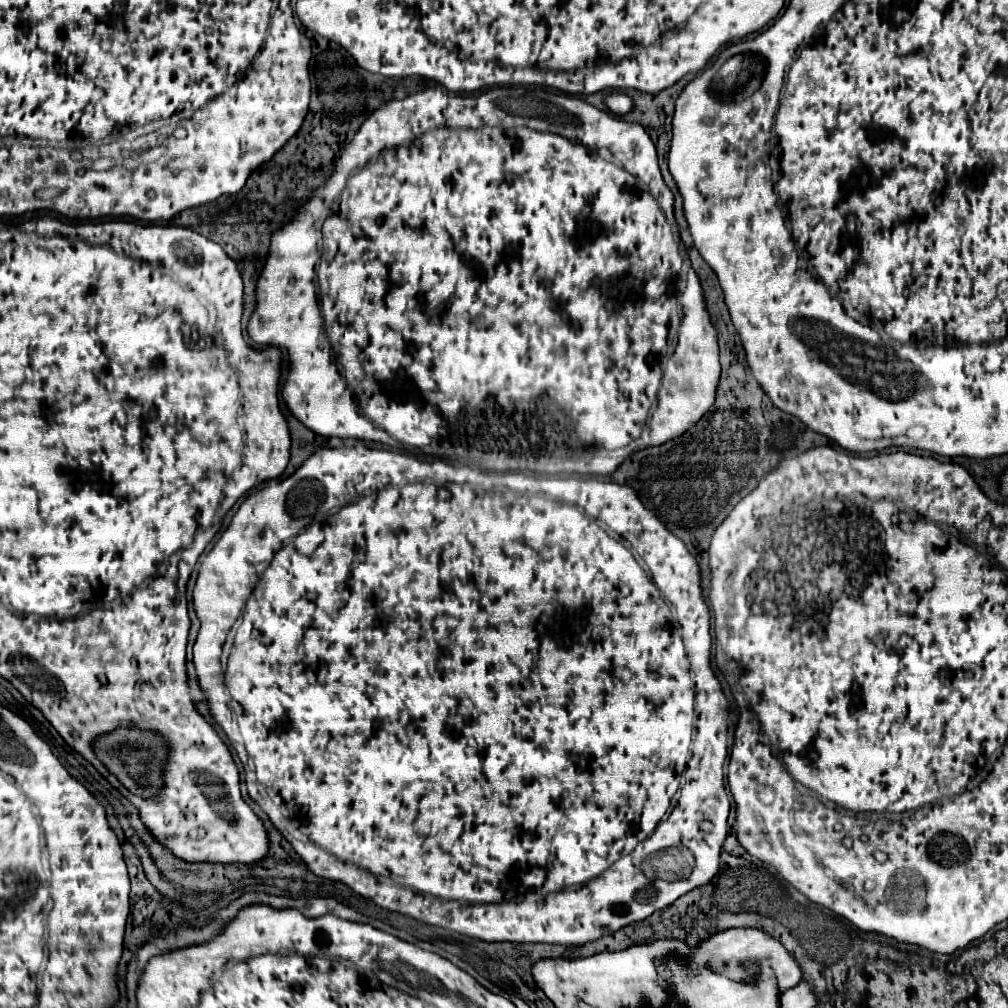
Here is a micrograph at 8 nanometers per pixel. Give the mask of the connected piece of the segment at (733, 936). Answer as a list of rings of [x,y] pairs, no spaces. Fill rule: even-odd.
[[[730,928],[730,930],[718,932],[694,950],[694,960],[706,960],[706,964],[714,964],[714,968],[726,966],[726,972],[730,972],[734,980],[746,980],[746,964],[752,964],[754,960],[758,960],[760,964],[770,964],[770,968],[774,968],[778,976],[778,986],[782,988],[782,992],[796,986],[804,976],[800,964],[782,946],[782,942],[758,928]]]

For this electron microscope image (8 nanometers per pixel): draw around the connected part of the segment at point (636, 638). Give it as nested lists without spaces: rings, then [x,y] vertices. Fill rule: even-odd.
[[[336,437],[330,438],[328,441],[326,440],[326,446],[324,446],[327,448],[312,454],[292,476],[288,476],[284,480],[272,480],[272,482],[252,490],[250,496],[246,496],[246,500],[242,502],[242,506],[234,514],[230,526],[220,536],[220,540],[212,546],[212,550],[208,554],[202,554],[199,557],[194,567],[193,572],[196,573],[196,581],[192,592],[192,602],[194,602],[196,616],[200,620],[200,630],[198,630],[196,644],[194,644],[194,666],[196,666],[200,688],[204,688],[204,694],[206,694],[212,716],[222,726],[222,730],[228,736],[232,746],[236,748],[238,757],[244,764],[245,783],[248,784],[250,798],[254,802],[258,802],[258,806],[268,814],[270,822],[284,834],[284,838],[288,842],[292,842],[294,850],[300,854],[300,858],[308,864],[308,868],[316,876],[322,876],[322,878],[334,880],[334,882],[342,882],[342,884],[350,886],[354,892],[358,892],[360,896],[370,898],[374,904],[378,904],[382,908],[388,908],[388,910],[394,910],[394,912],[400,912],[404,916],[410,916],[410,918],[414,918],[418,922],[440,926],[440,928],[446,928],[446,930],[452,930],[452,932],[458,932],[458,934],[464,934],[464,936],[470,936],[470,938],[478,938],[478,940],[488,940],[488,942],[496,942],[496,940],[498,942],[546,942],[546,944],[564,944],[564,946],[586,944],[586,942],[598,940],[598,938],[602,938],[606,934],[612,934],[612,932],[616,932],[616,930],[620,930],[620,928],[624,928],[624,926],[628,926],[632,922],[644,920],[650,914],[654,914],[656,910],[664,910],[666,906],[670,906],[682,894],[710,882],[712,876],[718,872],[724,840],[726,840],[726,834],[728,834],[730,800],[728,800],[729,797],[724,787],[724,760],[726,760],[726,748],[728,748],[730,708],[728,708],[728,700],[726,700],[726,696],[722,692],[722,684],[720,684],[720,680],[716,678],[716,674],[712,672],[712,666],[710,666],[710,646],[712,646],[710,610],[708,610],[708,606],[706,606],[706,602],[702,598],[702,576],[700,576],[698,560],[688,552],[686,544],[678,536],[668,532],[654,512],[648,512],[644,508],[644,504],[638,500],[638,496],[636,496],[636,492],[632,488],[616,484],[616,482],[604,482],[597,478],[587,480],[542,478],[532,477],[520,472],[505,474],[504,472],[488,472],[481,469],[477,470],[477,468],[465,464],[452,464],[442,459],[428,462],[419,460],[415,455],[412,456],[408,453],[396,454],[396,452],[388,450],[368,448],[368,446],[364,446],[364,442],[358,444],[357,441],[343,440]],[[268,560],[272,560],[272,562],[258,580],[258,564],[266,564]],[[412,576],[422,578],[422,590],[418,592],[418,598],[412,598],[408,592],[402,590],[400,598],[402,598],[404,606],[402,608],[392,606],[390,600],[386,600],[386,592],[390,588],[406,586],[412,580]],[[660,592],[674,606],[668,606]],[[242,604],[246,604],[246,612],[244,612],[242,624],[240,624],[240,628],[236,632],[238,624],[235,623],[234,625],[234,620],[240,616]],[[294,734],[298,734],[298,740],[290,738]],[[692,768],[698,768],[698,772],[702,776],[694,776]],[[422,894],[438,896],[438,898],[442,898],[442,902],[422,900]]]

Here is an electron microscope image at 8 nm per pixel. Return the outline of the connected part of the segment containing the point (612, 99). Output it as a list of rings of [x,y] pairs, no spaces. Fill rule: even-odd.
[[[612,92],[606,96],[606,106],[610,108],[610,112],[614,112],[616,116],[624,116],[628,114],[632,108],[634,108],[634,102],[628,94],[622,94],[622,92]]]

